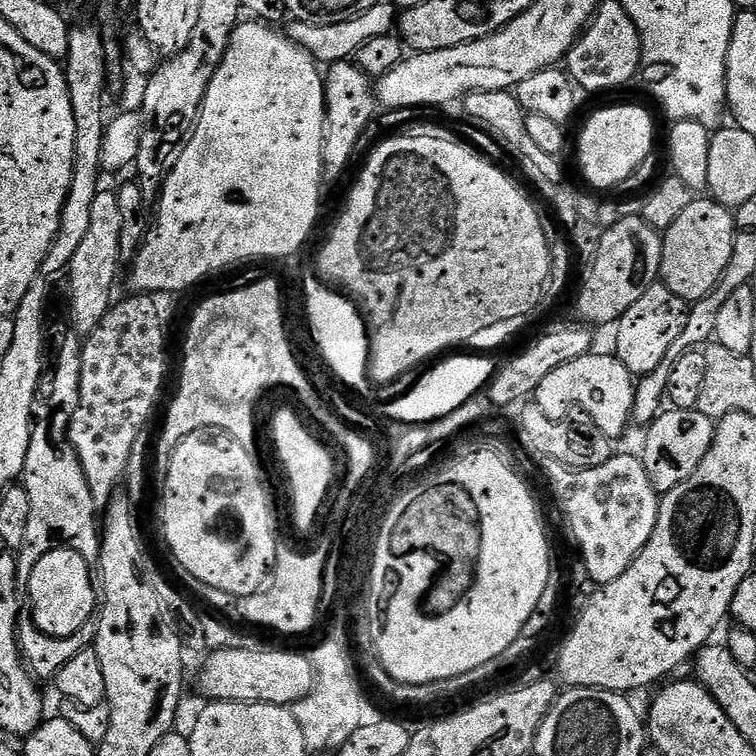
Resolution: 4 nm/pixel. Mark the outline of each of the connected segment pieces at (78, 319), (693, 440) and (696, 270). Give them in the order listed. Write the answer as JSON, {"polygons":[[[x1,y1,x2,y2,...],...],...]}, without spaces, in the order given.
{"polygons":[[[101,190,96,193,90,213,90,227,86,239,78,246,74,258,68,264,68,288,72,291,72,324,81,334,94,331,98,322,106,318,108,309,114,303,112,287,116,284,116,274,122,267,118,242,122,234,122,214,118,210,115,191]],[[673,408,661,411,660,414,647,425,646,446,644,447,643,462,650,482,657,493,663,494,674,490,690,474,694,472,706,458,710,446,714,442,716,424,706,414,691,408]],[[711,198,693,199,692,204,682,210,678,222,666,229,663,237,660,280,683,300,695,302,706,298,722,278,726,262,730,262,734,250,736,222,733,213]]]}

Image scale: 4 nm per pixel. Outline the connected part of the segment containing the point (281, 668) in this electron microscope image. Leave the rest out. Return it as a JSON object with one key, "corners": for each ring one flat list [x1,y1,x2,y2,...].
{"corners":[[220,646,217,648,217,652,210,653,211,651,209,651,207,655,203,657,203,659,205,658,204,665,200,668,200,692,205,696,203,698,205,701,219,702,221,700,232,700,235,704,283,704,285,706,291,706,297,703,297,701,306,695,312,688,312,666,309,657,305,655,304,652,303,654,300,652,279,652,276,648,257,648,257,646,251,646,248,648,225,648]]}

